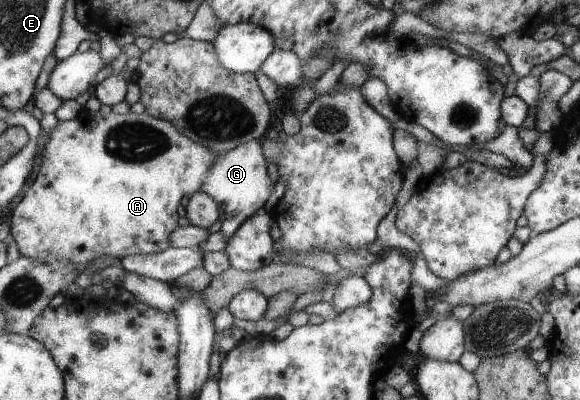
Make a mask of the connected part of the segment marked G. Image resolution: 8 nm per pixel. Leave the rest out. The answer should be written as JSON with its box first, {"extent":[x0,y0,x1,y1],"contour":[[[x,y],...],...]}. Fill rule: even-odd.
{"extent":[202,140,273,243],"contour":[[[251,140],[239,148],[232,149],[218,157],[216,164],[209,169],[202,189],[220,205],[221,235],[225,243],[229,243],[234,233],[252,215],[261,211],[271,197],[273,179],[267,169],[268,161],[263,157],[263,140]]]}

